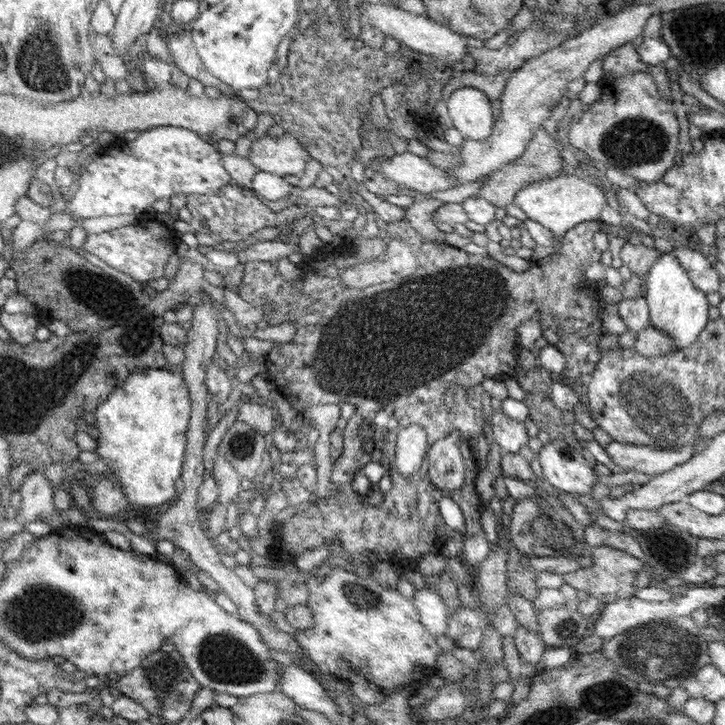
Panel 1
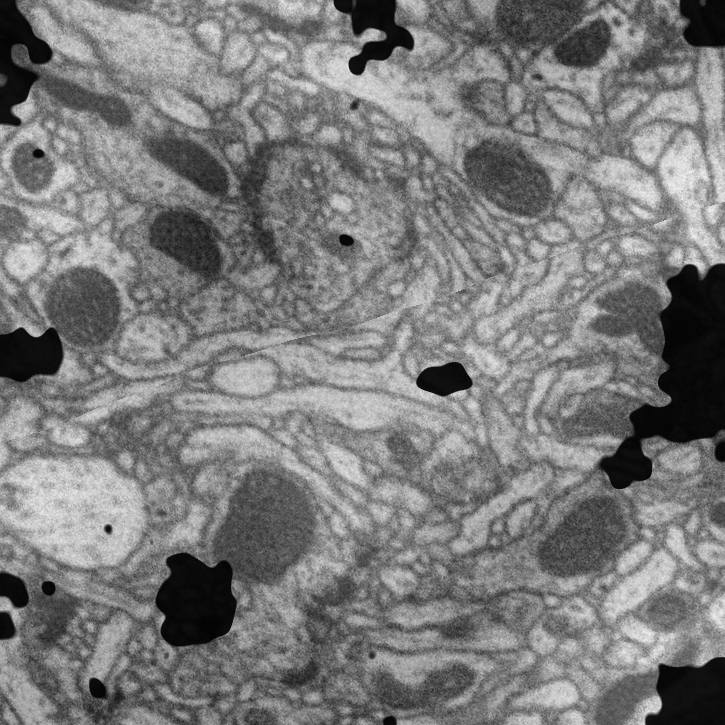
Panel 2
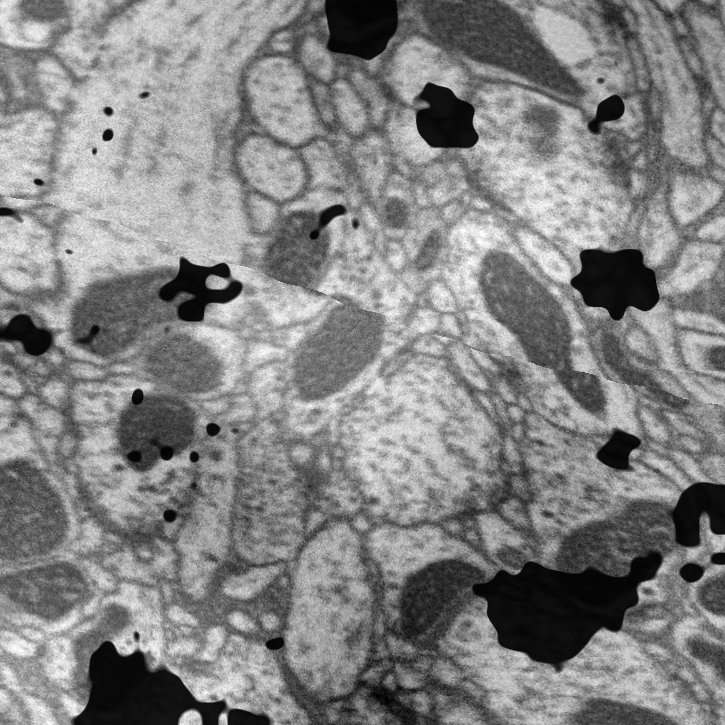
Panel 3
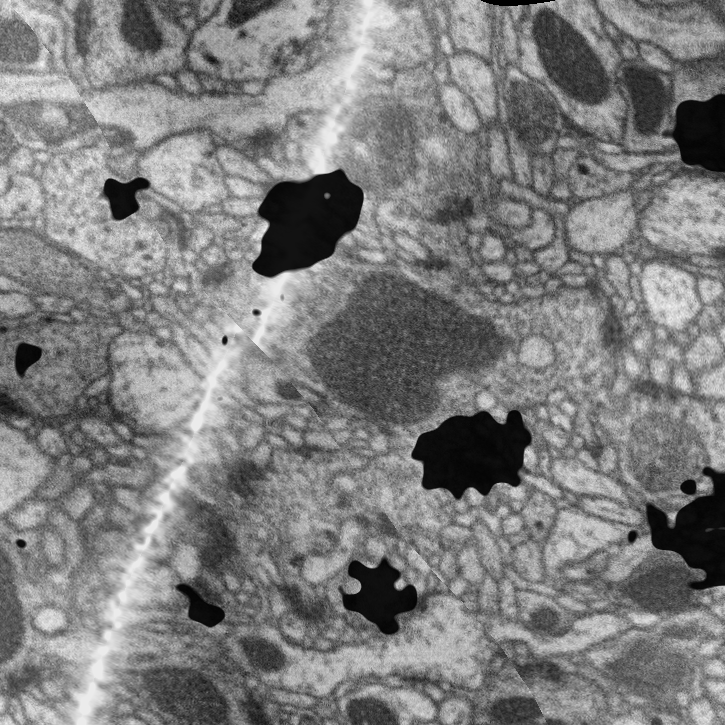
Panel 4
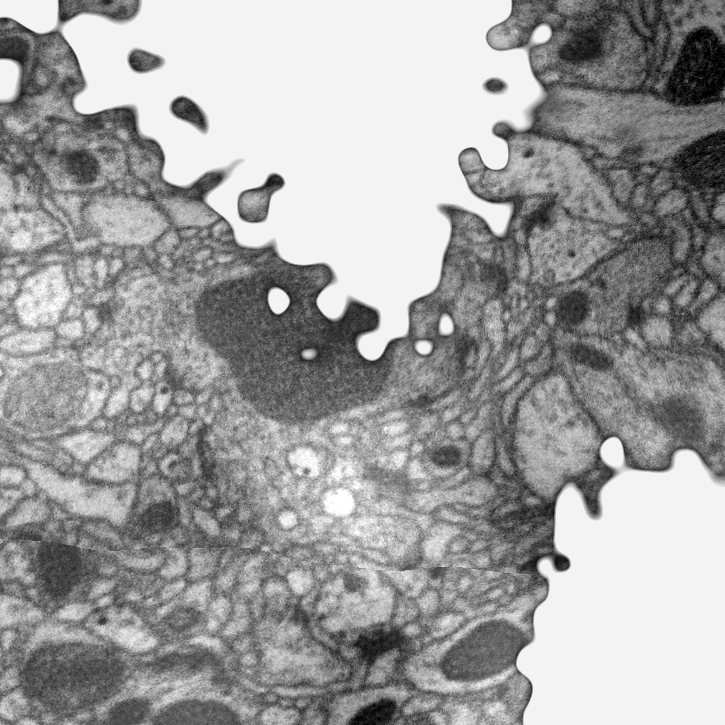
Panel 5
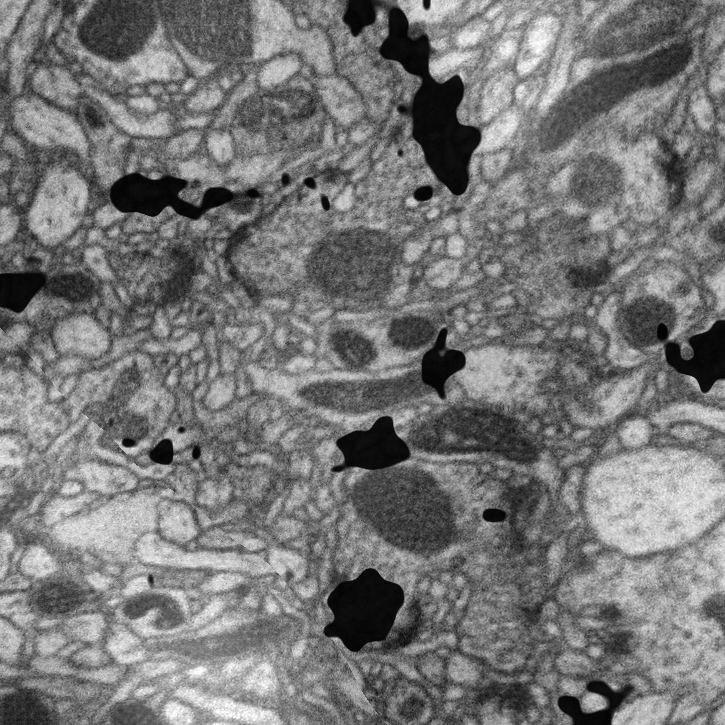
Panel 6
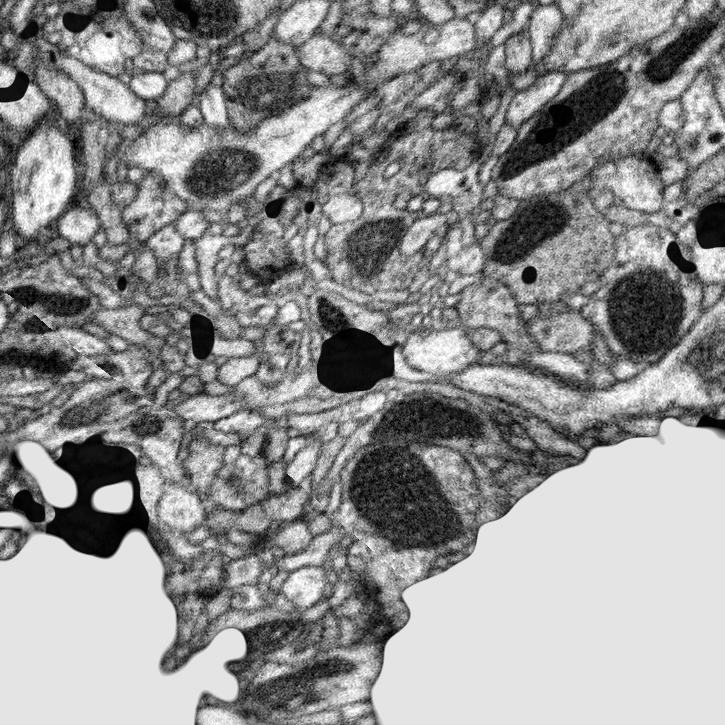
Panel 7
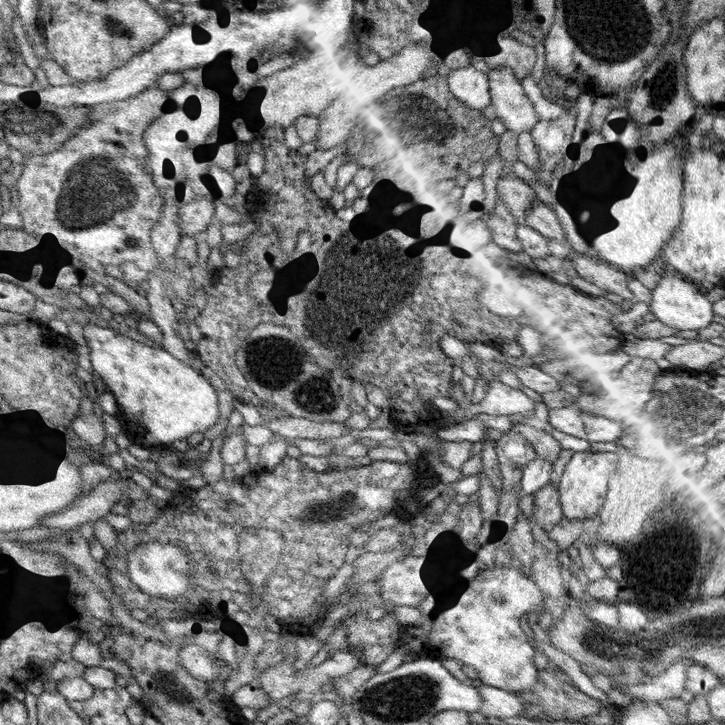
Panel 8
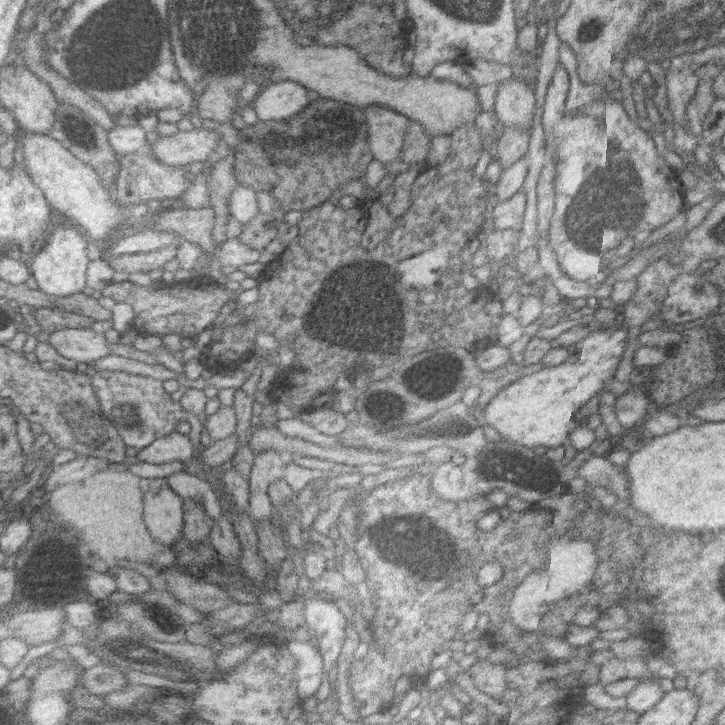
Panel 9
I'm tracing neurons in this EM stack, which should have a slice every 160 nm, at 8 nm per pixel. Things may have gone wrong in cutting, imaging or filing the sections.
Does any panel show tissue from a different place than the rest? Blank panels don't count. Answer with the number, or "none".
3

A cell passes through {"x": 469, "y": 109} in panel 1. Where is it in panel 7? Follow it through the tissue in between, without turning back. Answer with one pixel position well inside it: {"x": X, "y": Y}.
{"x": 297, "y": 25}

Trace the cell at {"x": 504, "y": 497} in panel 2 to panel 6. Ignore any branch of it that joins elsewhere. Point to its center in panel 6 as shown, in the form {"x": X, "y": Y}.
{"x": 130, "y": 406}

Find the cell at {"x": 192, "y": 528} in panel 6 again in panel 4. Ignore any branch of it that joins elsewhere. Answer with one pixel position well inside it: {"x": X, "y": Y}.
{"x": 577, "y": 534}

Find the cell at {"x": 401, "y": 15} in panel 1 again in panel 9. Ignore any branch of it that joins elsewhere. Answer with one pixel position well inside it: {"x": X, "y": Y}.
{"x": 197, "y": 145}

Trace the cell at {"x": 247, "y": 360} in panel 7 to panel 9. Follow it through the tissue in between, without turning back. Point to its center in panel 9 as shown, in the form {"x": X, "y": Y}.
{"x": 225, "y": 423}

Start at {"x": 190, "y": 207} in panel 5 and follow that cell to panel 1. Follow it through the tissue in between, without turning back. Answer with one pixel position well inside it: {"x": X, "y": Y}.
{"x": 408, "y": 171}

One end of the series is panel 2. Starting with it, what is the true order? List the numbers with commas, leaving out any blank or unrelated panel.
2, 7, 6, 9, 8, 4, 5, 1

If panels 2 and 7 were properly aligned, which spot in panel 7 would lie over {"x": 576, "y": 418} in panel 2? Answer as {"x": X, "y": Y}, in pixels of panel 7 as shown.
{"x": 140, "y": 414}

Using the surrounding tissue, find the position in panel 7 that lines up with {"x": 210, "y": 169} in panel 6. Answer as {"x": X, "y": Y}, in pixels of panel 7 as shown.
{"x": 208, "y": 157}

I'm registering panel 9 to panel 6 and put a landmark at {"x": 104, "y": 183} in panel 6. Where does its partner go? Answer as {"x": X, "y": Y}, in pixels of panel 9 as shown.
{"x": 107, "y": 222}

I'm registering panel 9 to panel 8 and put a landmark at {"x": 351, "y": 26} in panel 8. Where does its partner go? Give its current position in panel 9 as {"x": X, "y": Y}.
{"x": 416, "y": 32}

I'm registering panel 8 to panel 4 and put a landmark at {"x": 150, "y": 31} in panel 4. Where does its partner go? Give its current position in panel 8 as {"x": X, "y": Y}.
{"x": 126, "y": 25}

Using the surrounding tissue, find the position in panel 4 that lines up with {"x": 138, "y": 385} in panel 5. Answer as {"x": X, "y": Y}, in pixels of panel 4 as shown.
{"x": 572, "y": 426}

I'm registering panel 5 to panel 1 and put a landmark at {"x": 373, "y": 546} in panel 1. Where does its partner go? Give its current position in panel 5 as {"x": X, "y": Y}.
{"x": 317, "y": 545}

